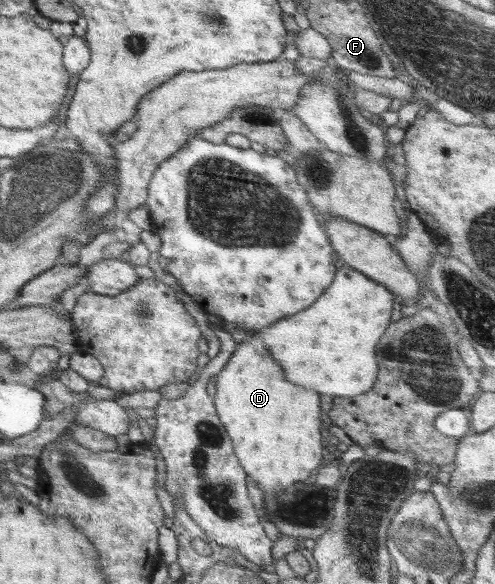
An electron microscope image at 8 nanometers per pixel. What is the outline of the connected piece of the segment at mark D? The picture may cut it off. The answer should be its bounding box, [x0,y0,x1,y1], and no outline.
[214,333,325,494]

